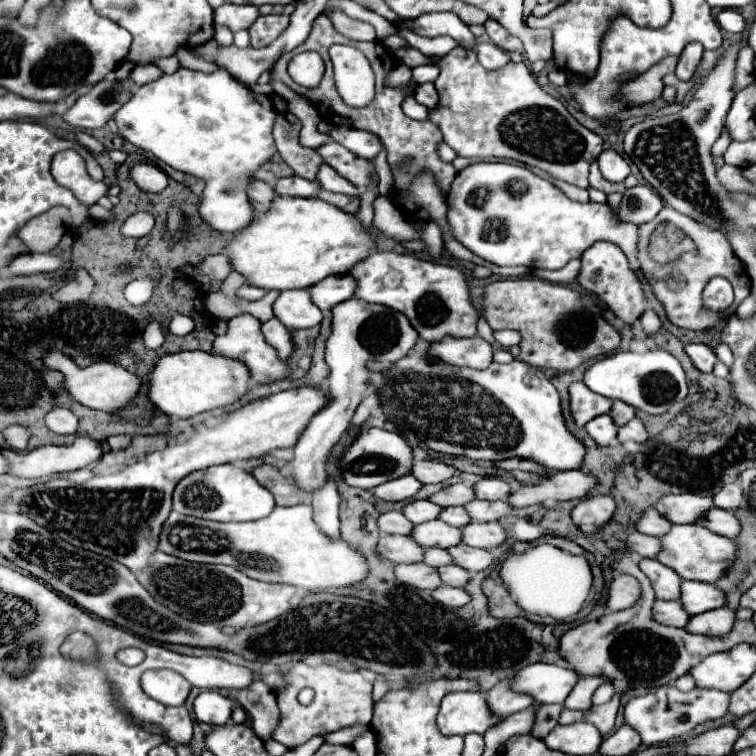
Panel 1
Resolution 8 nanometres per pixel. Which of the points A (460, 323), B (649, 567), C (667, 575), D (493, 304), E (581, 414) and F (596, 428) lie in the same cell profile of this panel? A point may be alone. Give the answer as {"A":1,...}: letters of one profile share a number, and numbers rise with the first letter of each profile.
{"A":1,"B":2,"C":2,"D":3,"E":4,"F":5}

